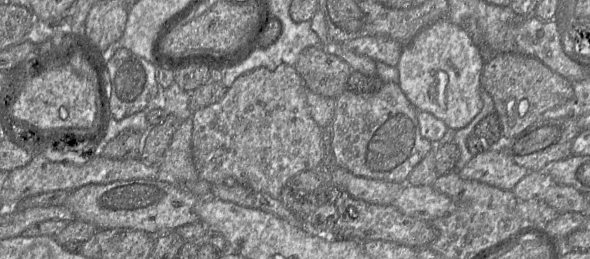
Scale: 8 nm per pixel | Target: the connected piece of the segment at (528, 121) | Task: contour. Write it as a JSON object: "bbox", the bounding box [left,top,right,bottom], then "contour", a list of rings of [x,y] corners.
{"bbox":[481,53,574,141],"contour":[[[496,53],[486,59],[481,72],[481,87],[493,99],[494,110],[506,127],[506,141],[541,119],[541,115],[564,104],[574,95],[572,83],[551,70],[539,59],[520,53]]]}

